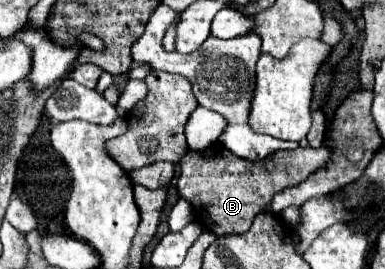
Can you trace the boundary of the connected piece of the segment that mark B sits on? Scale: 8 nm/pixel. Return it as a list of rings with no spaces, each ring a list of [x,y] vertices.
[[[220,143],[210,145],[206,151],[190,151],[180,161],[180,177],[178,177],[178,195],[190,201],[194,215],[198,221],[206,221],[200,225],[206,231],[222,237],[228,233],[244,233],[252,227],[252,221],[258,213],[264,213],[272,195],[294,187],[306,181],[312,173],[326,167],[332,151],[328,147],[298,147],[294,151],[276,151],[274,155],[262,161],[244,161]]]

